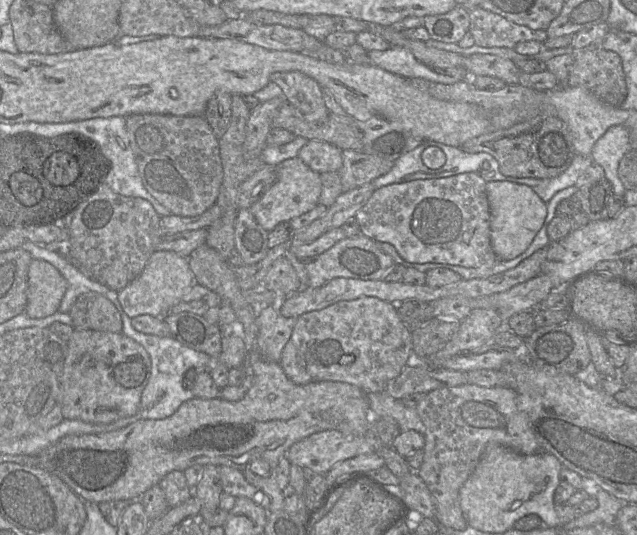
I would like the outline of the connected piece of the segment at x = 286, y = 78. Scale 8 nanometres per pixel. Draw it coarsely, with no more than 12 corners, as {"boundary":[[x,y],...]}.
{"boundary":[[275,72],[285,100],[311,122],[330,111],[321,86],[299,72]]}

